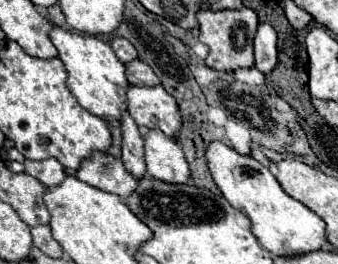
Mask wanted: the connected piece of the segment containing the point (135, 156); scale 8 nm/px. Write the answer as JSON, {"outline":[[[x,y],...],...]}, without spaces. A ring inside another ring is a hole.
{"outline":[[[128,112],[122,114],[122,162],[128,166],[128,172],[140,180],[146,176],[146,166],[144,166],[144,140],[138,132],[136,122],[130,118]]]}

